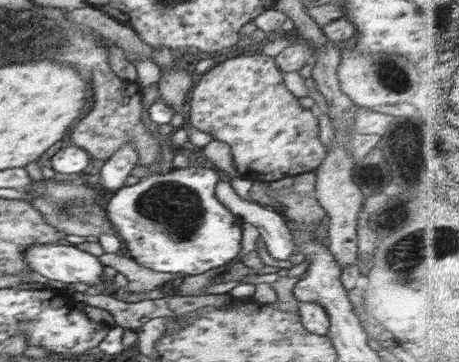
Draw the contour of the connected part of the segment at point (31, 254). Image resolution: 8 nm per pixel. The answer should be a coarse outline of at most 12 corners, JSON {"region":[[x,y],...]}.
{"region":[[37,244],[32,271],[105,289],[101,259],[75,245]]}

